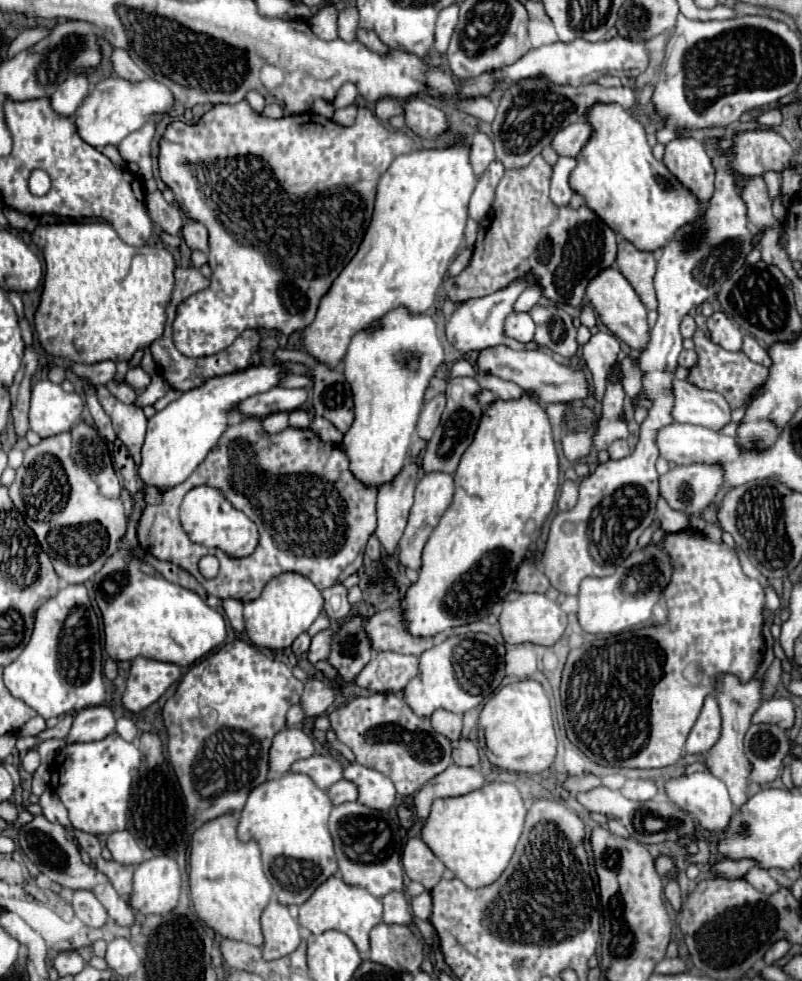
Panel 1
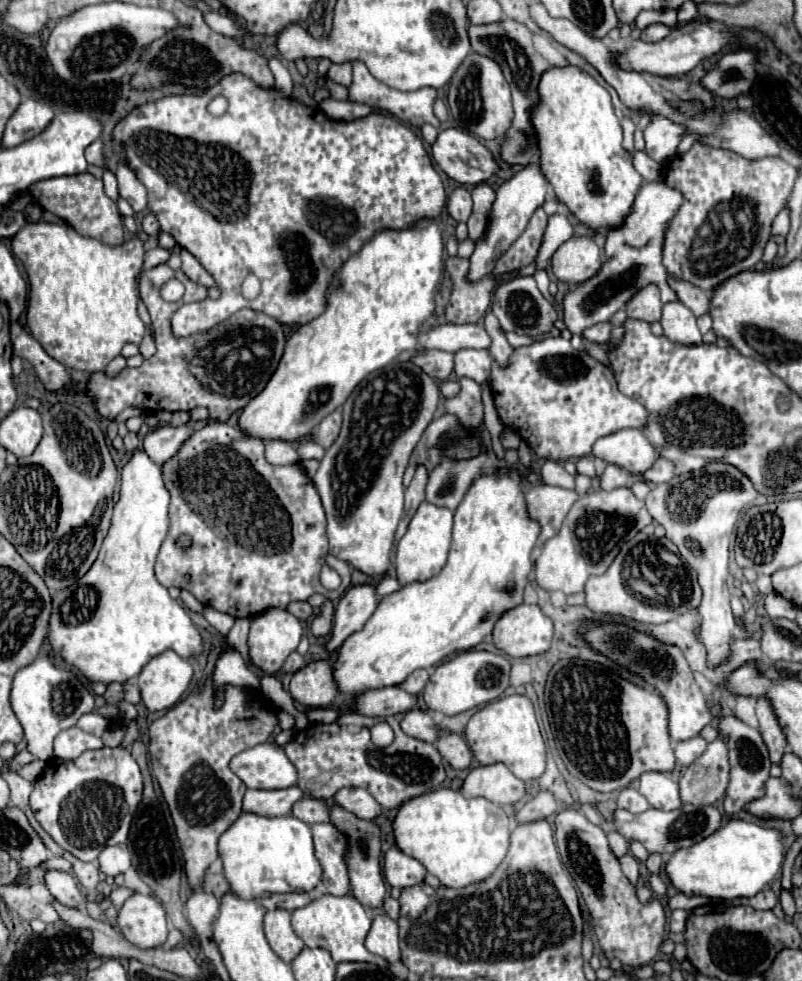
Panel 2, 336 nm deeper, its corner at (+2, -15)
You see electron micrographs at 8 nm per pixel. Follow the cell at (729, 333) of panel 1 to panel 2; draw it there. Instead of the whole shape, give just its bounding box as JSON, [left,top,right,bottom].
[669,278,711,316]

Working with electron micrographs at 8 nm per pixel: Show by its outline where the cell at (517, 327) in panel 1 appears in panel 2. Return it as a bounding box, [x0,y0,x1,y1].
[419,324,491,352]

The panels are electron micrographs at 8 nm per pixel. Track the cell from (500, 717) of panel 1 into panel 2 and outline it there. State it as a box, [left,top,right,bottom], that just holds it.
[465,696,545,780]

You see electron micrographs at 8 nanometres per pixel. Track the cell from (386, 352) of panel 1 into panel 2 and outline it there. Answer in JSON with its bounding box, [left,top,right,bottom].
[313,360,439,578]

